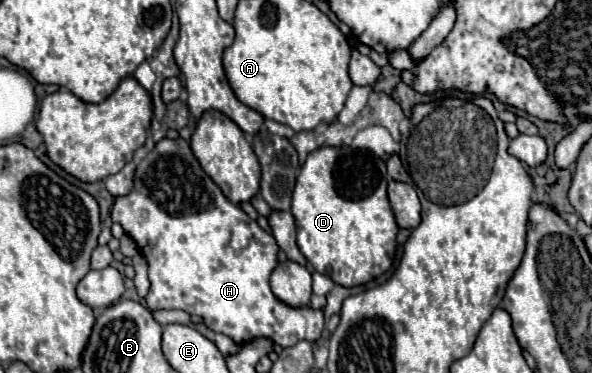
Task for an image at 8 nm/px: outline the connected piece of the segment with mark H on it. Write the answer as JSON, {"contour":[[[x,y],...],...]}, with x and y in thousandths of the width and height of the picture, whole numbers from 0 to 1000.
{"contour":[[[277,367],[277,373],[270,373],[267,383],[264,383],[264,394],[247,416],[247,426],[243,432],[236,432],[236,442],[233,442],[233,453],[230,453],[230,469],[226,469],[226,512],[223,517],[216,517],[216,523],[209,523],[209,528],[196,528],[196,539],[193,539],[193,555],[189,555],[189,592],[199,592],[206,609],[209,609],[209,619],[213,619],[213,630],[220,630],[226,646],[230,646],[230,657],[233,657],[233,668],[236,668],[236,678],[247,689],[247,700],[250,700],[250,743],[253,743],[253,759],[257,759],[257,769],[253,769],[253,786],[247,791],[247,818],[250,818],[250,828],[307,828],[307,834],[314,834],[314,839],[331,839],[331,845],[338,845],[341,855],[345,855],[345,866],[348,866],[348,877],[355,877],[358,887],[365,887],[365,893],[378,893],[378,898],[385,898],[385,903],[392,903],[399,920],[422,920],[426,909],[436,909],[436,903],[453,903],[453,909],[459,909],[466,925],[476,925],[476,930],[493,930],[493,925],[500,925],[503,914],[524,914],[524,920],[530,920],[537,903],[541,903],[541,893],[544,893],[544,882],[547,882],[547,839],[541,834],[541,828],[527,828],[527,823],[490,823],[486,812],[480,812],[480,807],[473,807],[463,786],[459,786],[459,775],[456,775],[456,732],[459,732],[459,721],[466,716],[466,705],[470,705],[470,694],[466,694],[466,678],[470,678],[470,657],[466,657],[466,646],[463,646],[463,635],[456,630],[456,625],[449,625],[429,587],[422,587],[409,560],[405,560],[405,550],[399,550],[399,544],[392,544],[378,517],[375,517],[375,507],[345,464],[345,453],[338,448],[338,437],[331,432],[331,421],[324,416],[324,405],[321,405],[321,383],[318,378],[311,378],[311,373],[284,373],[284,367]]]}

